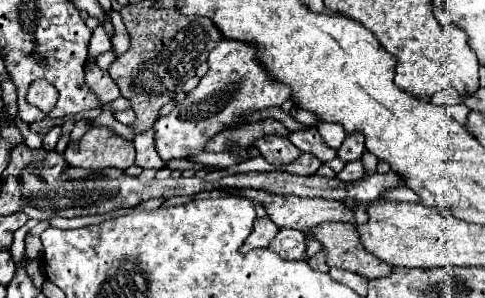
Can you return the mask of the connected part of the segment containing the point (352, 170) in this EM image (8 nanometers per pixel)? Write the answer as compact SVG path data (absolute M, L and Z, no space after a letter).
M349 162L345 164L345 168L337 174L337 178L341 182L355 182L363 178L363 164L361 162Z

